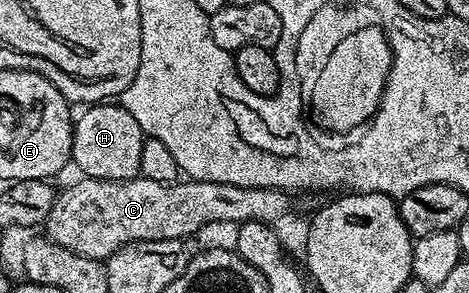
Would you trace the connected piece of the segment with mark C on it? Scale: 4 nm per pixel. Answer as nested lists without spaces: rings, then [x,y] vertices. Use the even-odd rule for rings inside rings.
[[[143,176],[128,178],[124,182],[111,182],[110,180],[102,180],[101,178],[86,178],[80,179],[79,183],[72,188],[64,188],[59,191],[54,200],[54,204],[50,208],[48,217],[44,219],[42,226],[47,237],[52,241],[57,242],[62,248],[70,248],[70,252],[78,252],[78,256],[86,256],[87,258],[98,258],[106,260],[114,252],[118,252],[118,248],[122,248],[131,242],[161,242],[162,240],[188,240],[191,234],[199,232],[203,226],[208,226],[211,222],[232,222],[231,224],[239,224],[242,222],[267,222],[276,224],[279,218],[284,218],[288,214],[288,209],[291,208],[292,202],[287,193],[283,190],[275,190],[274,188],[238,188],[232,184],[214,184],[213,182],[197,182],[195,180],[177,180],[174,182],[159,182],[158,180],[150,180]]]

